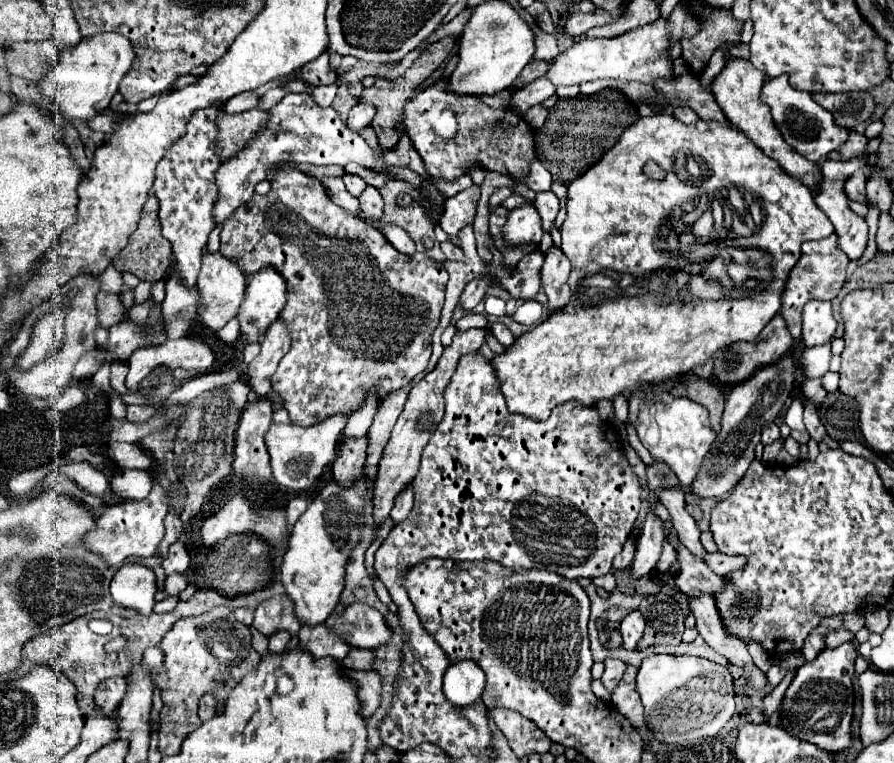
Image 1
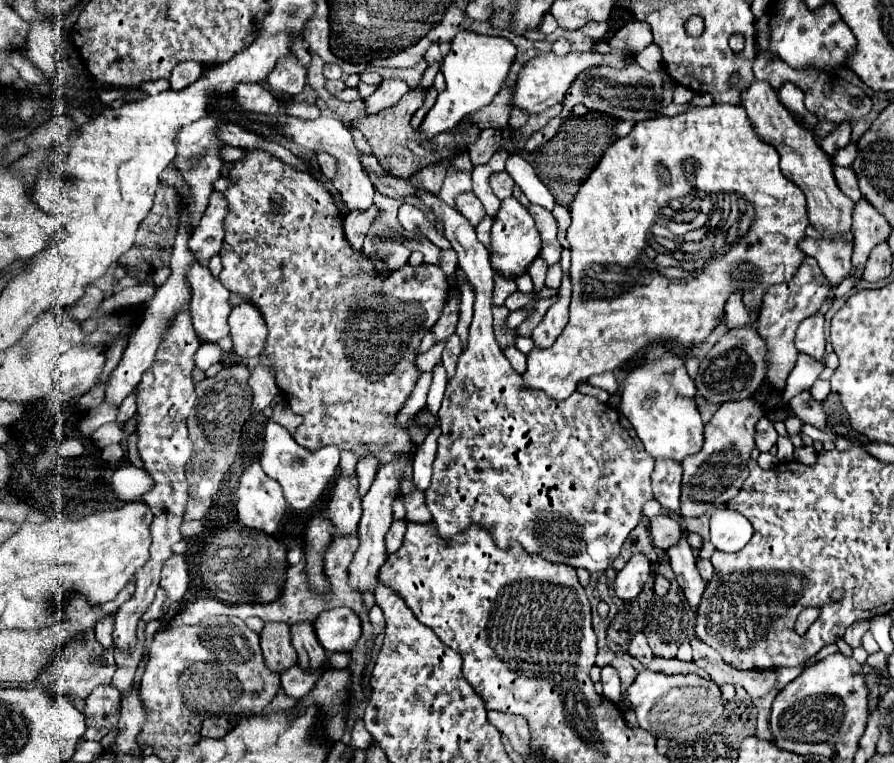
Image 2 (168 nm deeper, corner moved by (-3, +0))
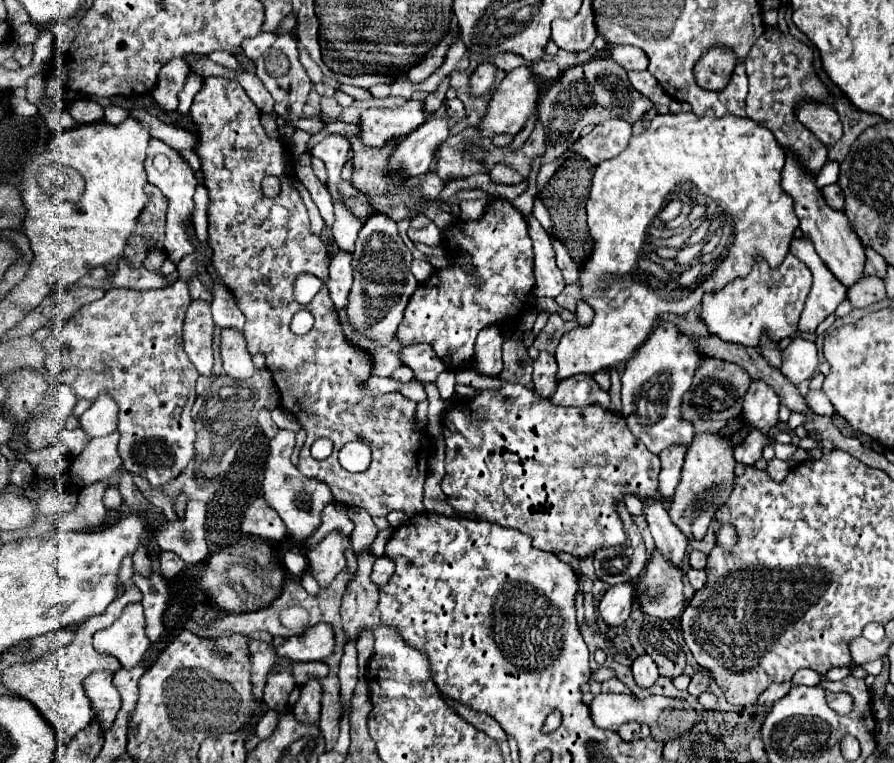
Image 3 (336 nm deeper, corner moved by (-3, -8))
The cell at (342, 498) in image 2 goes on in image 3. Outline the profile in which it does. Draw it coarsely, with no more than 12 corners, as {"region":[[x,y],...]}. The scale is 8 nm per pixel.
{"region":[[330,533],[308,557],[308,571],[328,587],[346,567],[350,537]]}

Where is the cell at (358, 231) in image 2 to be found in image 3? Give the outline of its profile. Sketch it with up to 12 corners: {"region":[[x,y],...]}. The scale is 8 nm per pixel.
{"region":[[352,253],[330,263],[326,287],[338,315],[352,285]]}

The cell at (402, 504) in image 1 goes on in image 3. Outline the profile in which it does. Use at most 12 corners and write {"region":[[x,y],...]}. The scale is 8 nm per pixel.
{"region":[[382,555],[374,561],[372,581],[376,587],[394,573],[394,561]]}

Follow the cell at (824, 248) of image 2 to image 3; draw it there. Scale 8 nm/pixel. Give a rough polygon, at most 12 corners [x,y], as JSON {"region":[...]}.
{"region":[[808,239],[790,251],[814,275],[798,331],[816,327],[846,299],[846,287]]}

